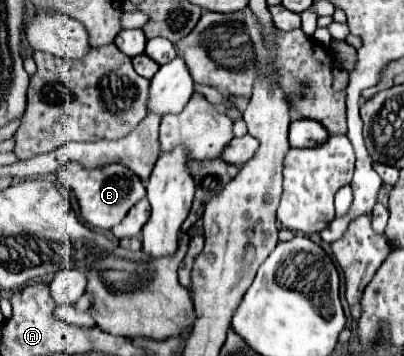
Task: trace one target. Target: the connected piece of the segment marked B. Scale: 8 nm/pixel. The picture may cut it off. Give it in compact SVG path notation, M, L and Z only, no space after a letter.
M69 161L65 163L59 173L59 185L65 189L71 189L79 201L81 207L81 215L83 219L95 227L95 229L105 229L109 231L111 227L115 227L117 223L123 221L123 217L127 215L127 211L145 197L145 185L141 183L141 179L123 163L107 163L103 167L95 167L95 169L85 169L81 163L77 161Z

